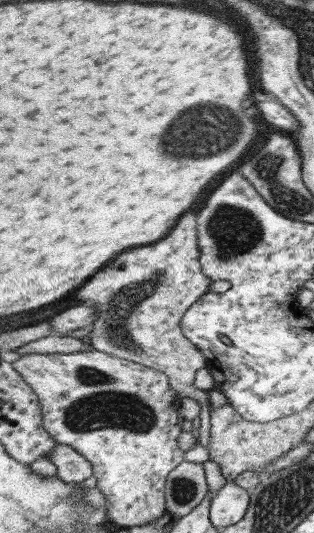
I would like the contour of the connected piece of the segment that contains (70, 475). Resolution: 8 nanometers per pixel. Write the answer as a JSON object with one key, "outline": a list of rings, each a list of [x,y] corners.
{"outline":[[[56,443],[49,460],[56,467],[55,476],[62,482],[81,483],[92,474],[90,463],[66,445]]]}

